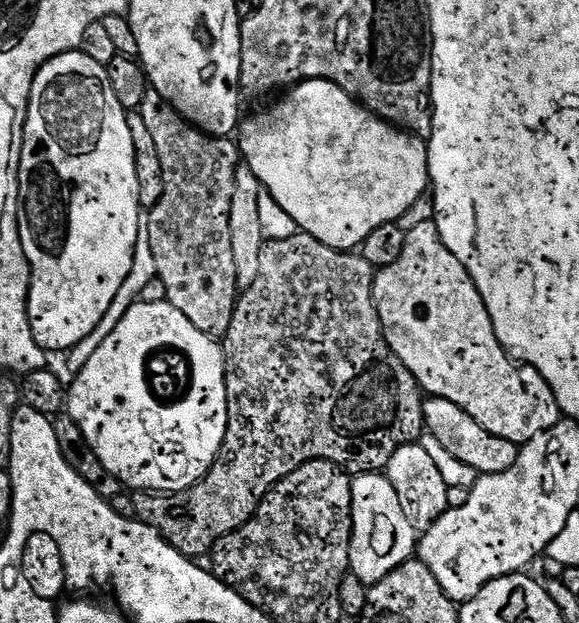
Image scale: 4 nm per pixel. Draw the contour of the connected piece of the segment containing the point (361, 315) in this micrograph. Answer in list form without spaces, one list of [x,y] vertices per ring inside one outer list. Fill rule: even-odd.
[[[298,232],[289,239],[275,239],[264,243],[262,256],[259,259],[259,274],[252,281],[250,287],[240,291],[237,307],[231,316],[231,328],[225,333],[223,339],[229,423],[227,424],[227,436],[219,448],[212,468],[194,486],[181,490],[177,494],[156,492],[133,494],[137,518],[147,523],[155,532],[159,532],[163,541],[174,546],[180,554],[194,560],[201,560],[204,554],[206,557],[212,551],[214,544],[223,540],[223,536],[243,528],[243,524],[247,524],[247,520],[251,520],[251,516],[255,516],[255,512],[267,496],[267,492],[271,492],[271,488],[275,484],[279,484],[279,480],[283,480],[291,472],[295,472],[295,468],[299,468],[304,462],[313,462],[317,458],[322,458],[328,462],[334,462],[353,476],[375,474],[388,467],[391,456],[399,448],[416,443],[420,439],[425,430],[423,391],[418,386],[415,376],[411,376],[411,372],[403,364],[403,360],[399,360],[399,356],[395,356],[395,352],[391,352],[391,348],[387,344],[377,309],[373,303],[374,273],[375,266],[369,263],[361,252],[336,250],[315,240],[310,234]]]

